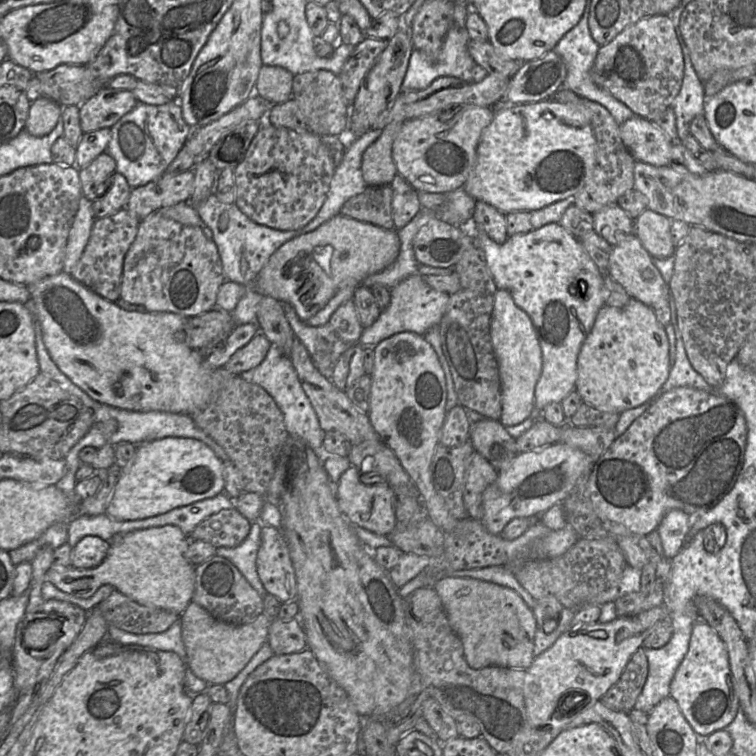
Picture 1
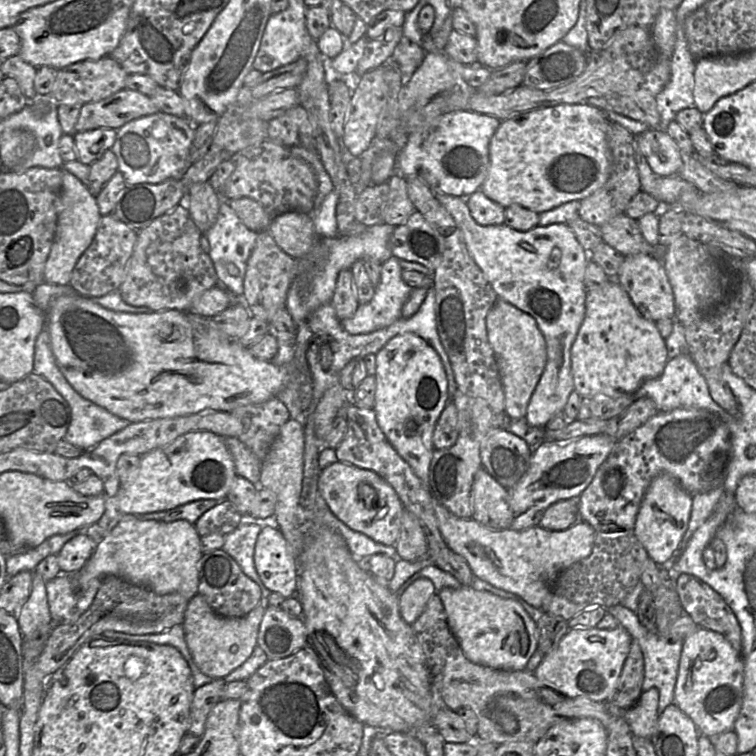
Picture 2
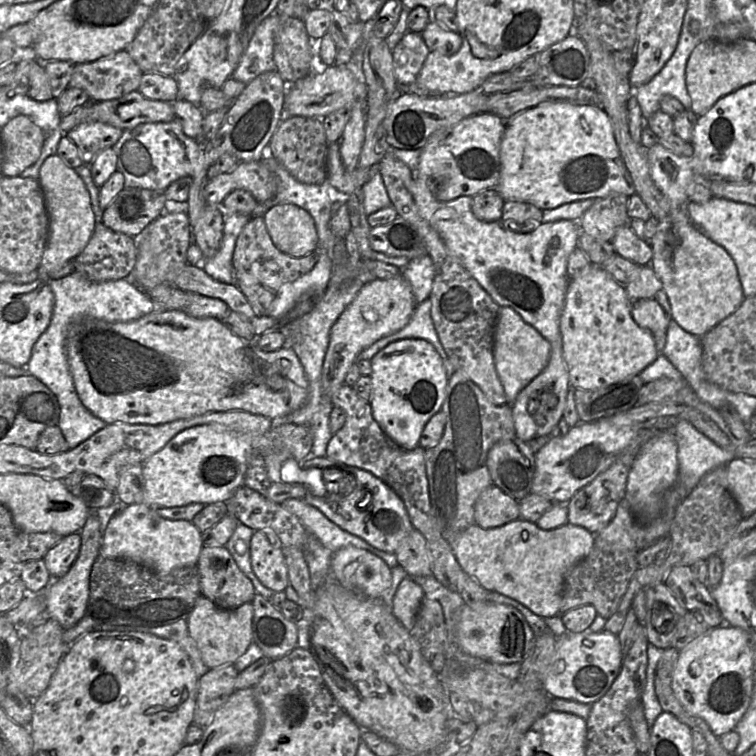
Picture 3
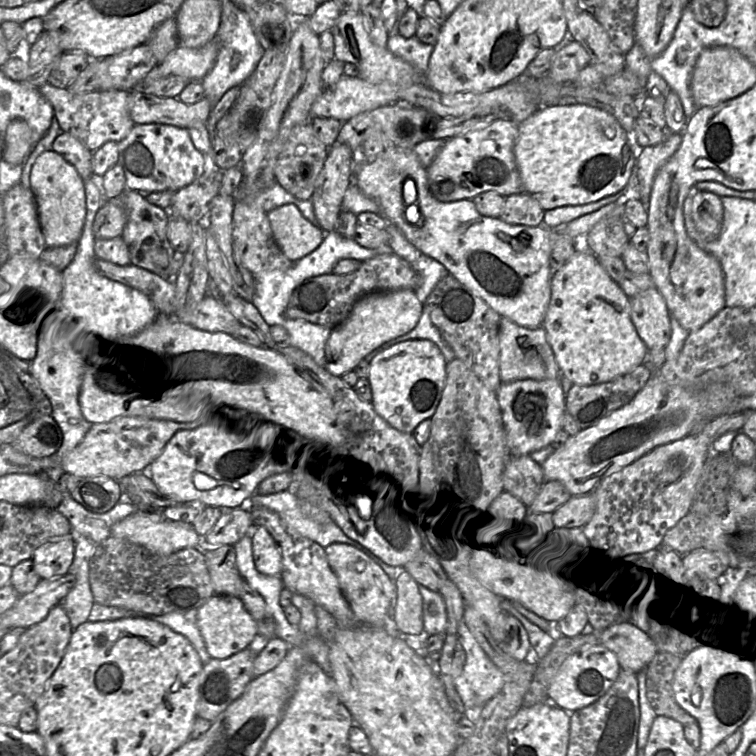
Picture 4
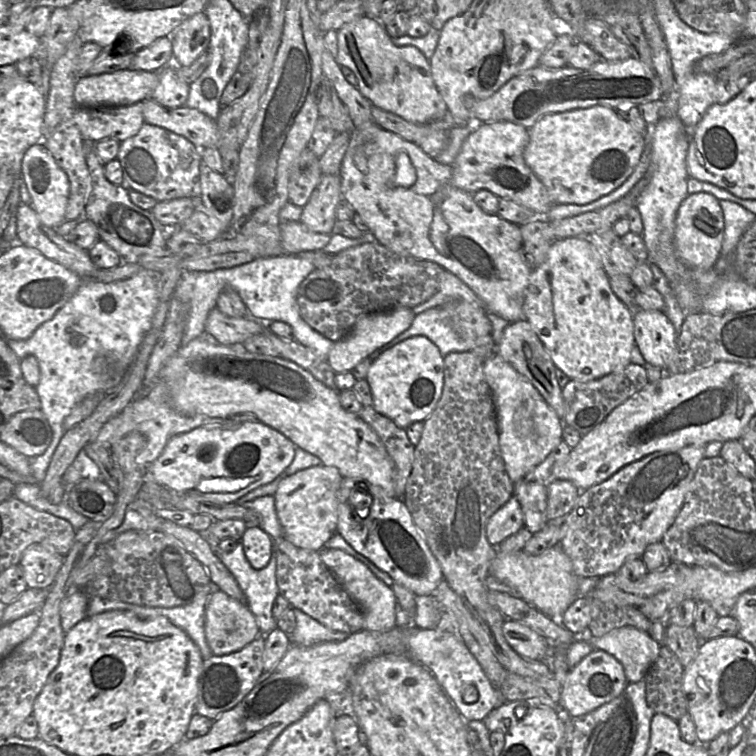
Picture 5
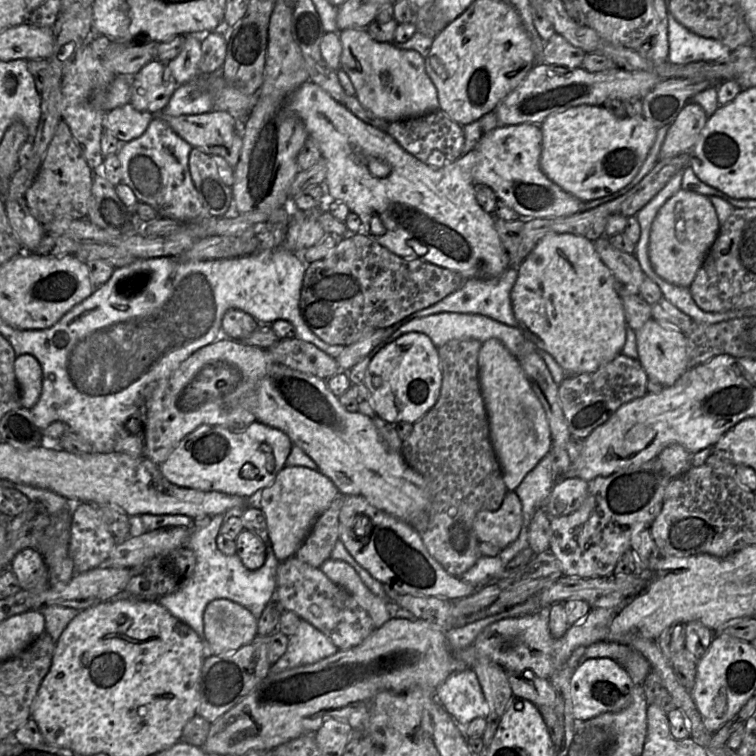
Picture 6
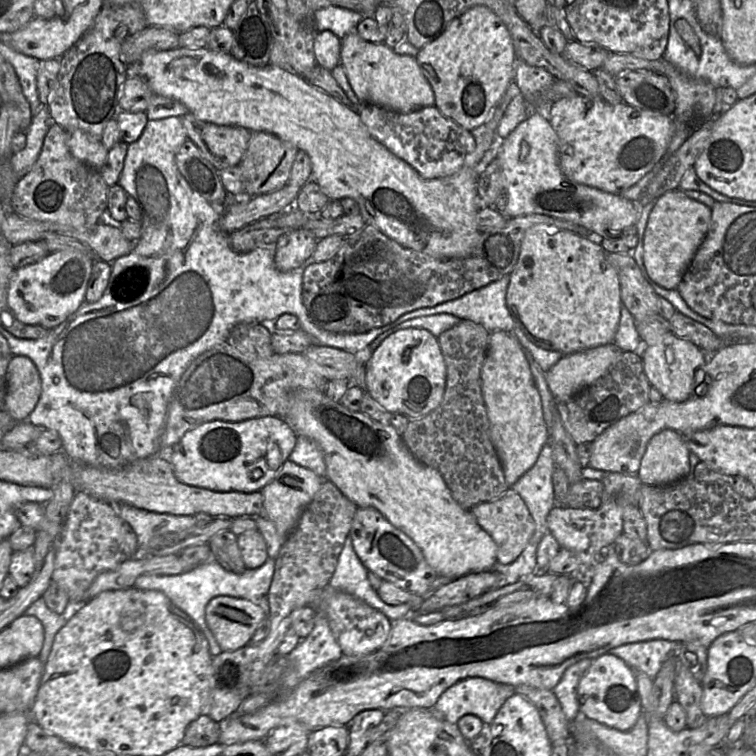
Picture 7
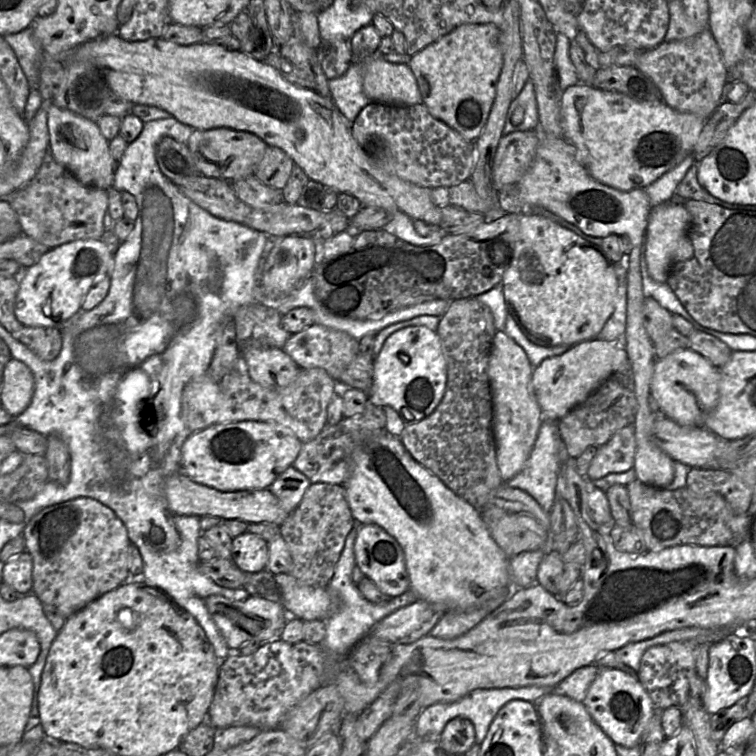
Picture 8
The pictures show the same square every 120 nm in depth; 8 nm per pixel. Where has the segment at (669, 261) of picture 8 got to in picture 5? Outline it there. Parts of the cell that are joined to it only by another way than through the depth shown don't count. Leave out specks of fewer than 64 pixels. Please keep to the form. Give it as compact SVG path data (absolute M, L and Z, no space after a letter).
M707 192L688 194L675 219L675 248L678 258L689 268L707 271L720 256L724 236L724 215L719 200Z

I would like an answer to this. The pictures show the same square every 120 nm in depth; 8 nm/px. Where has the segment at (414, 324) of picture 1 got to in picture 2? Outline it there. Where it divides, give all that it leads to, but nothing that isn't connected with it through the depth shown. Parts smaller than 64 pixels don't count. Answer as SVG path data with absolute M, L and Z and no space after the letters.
M396 257L381 265L380 281L372 300L360 304L355 315L341 321L351 335L367 334L385 328L402 317L402 307L413 287L402 279L402 267Z

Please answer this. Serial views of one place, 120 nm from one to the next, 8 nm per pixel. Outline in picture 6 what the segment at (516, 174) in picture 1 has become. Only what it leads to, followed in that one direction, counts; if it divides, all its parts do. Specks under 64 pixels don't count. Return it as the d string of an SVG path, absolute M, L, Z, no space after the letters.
M579 105L552 113L540 123L543 173L584 202L609 196L631 182L655 142L658 128L645 117L618 118L603 106Z

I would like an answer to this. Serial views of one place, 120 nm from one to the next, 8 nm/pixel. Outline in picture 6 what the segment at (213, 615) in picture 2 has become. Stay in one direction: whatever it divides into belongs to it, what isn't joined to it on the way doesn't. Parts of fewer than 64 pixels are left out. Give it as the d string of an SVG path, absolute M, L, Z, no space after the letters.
M229 599L208 603L203 621L213 655L234 653L257 636L258 619L247 608Z

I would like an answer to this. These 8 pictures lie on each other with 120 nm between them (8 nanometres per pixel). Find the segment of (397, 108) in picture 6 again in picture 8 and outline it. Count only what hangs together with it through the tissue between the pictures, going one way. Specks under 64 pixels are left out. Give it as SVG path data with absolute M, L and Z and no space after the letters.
M376 52L364 59L355 59L363 62L363 91L371 100L394 105L414 105L422 103L422 95L417 80L407 63L393 63L383 59L379 52Z

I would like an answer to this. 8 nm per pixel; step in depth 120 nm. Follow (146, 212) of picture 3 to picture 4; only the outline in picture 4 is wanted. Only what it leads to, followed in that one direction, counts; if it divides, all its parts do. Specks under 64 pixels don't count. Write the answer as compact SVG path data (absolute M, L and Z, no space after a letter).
M105 201L98 210L94 222L95 239L114 239L121 237L127 222L127 214L123 207Z

